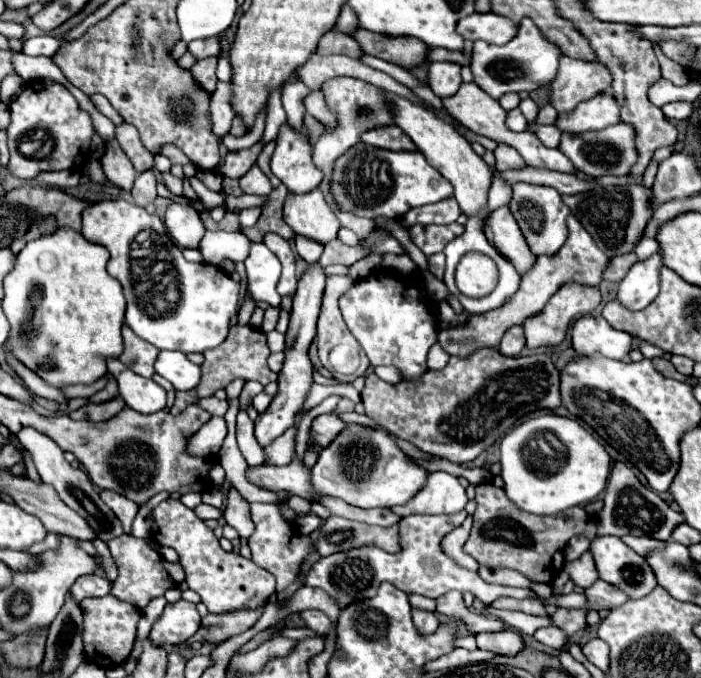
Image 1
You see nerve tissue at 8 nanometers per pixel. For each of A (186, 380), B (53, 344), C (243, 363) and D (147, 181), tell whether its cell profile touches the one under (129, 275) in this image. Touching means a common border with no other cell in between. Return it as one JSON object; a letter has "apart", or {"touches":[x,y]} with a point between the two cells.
{"A":{"touches":[173,349]},"B":{"touches":[108,272]},"C":{"touches":[219,343]},"D":{"touches":[136,204]}}

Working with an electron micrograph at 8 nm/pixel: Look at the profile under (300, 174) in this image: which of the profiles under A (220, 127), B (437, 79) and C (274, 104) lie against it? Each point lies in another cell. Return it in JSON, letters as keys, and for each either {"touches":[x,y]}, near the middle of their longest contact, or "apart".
{"A":"apart","B":"apart","C":{"touches":[279,130]}}

